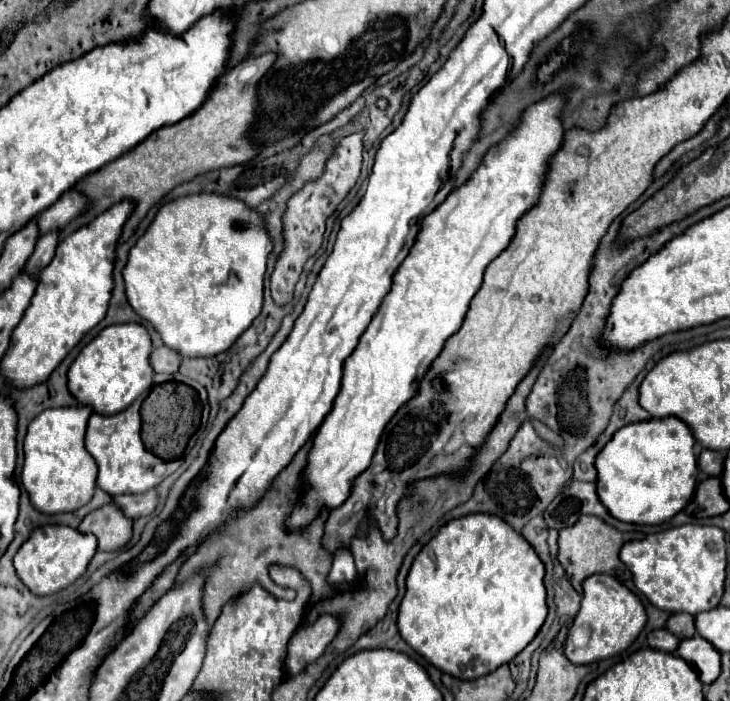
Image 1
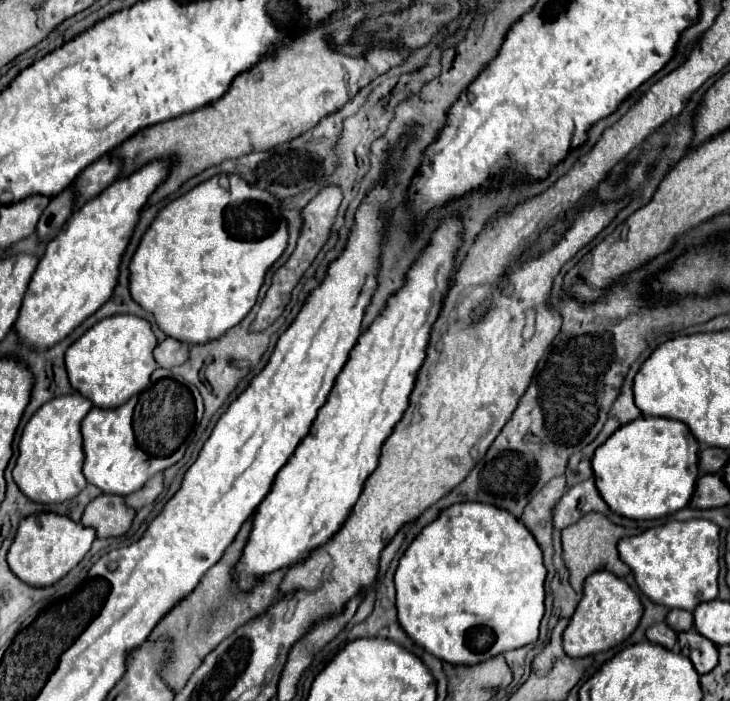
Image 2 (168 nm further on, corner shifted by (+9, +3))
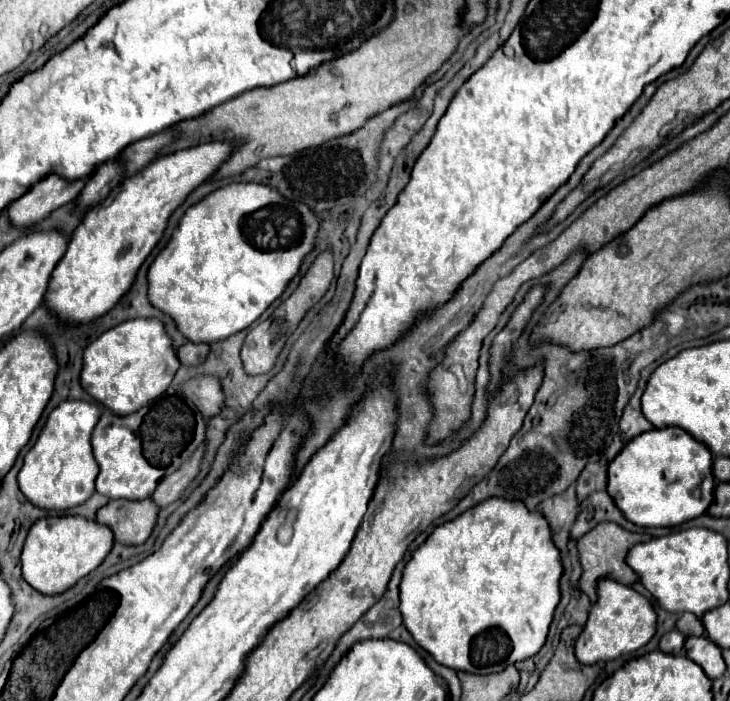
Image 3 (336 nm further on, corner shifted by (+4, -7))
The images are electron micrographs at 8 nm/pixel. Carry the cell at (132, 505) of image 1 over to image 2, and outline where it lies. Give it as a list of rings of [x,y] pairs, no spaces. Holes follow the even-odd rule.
[[[156,474],[156,476],[152,476],[140,490],[124,496],[124,504],[126,504],[126,506],[132,506],[134,510],[140,510],[140,508],[152,504],[152,502],[158,498],[158,494],[162,492],[162,488],[164,488],[164,484],[162,484],[162,474]]]

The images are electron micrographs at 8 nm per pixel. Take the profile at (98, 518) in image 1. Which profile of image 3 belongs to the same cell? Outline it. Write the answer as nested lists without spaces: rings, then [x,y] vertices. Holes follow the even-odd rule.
[[[151,498],[147,500],[109,500],[99,512],[97,512],[97,522],[105,524],[113,530],[115,542],[121,544],[143,544],[155,524],[157,524],[157,514],[159,506],[153,504]]]

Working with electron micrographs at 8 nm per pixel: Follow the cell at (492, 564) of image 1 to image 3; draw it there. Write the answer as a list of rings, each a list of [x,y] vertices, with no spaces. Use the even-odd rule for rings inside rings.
[[[485,500],[485,504],[477,504],[477,508],[469,508],[467,512],[457,516],[455,520],[435,528],[431,532],[431,536],[425,540],[425,544],[415,550],[415,554],[411,556],[411,560],[407,562],[407,566],[403,570],[403,580],[399,584],[399,590],[401,590],[399,610],[403,614],[403,624],[413,634],[417,644],[421,648],[425,648],[439,664],[453,668],[453,670],[471,672],[471,674],[493,674],[493,672],[505,670],[509,664],[515,664],[519,660],[527,660],[541,650],[541,646],[545,644],[555,608],[561,600],[561,590],[559,590],[561,574],[563,574],[561,554],[553,544],[553,536],[549,534],[549,522],[545,518],[541,518],[537,510],[529,512],[525,508],[525,504],[515,502],[515,500]]]

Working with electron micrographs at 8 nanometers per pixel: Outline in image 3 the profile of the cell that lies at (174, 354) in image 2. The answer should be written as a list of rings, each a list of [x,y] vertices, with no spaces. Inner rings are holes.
[[[187,342],[185,346],[181,346],[177,350],[177,356],[181,360],[181,364],[189,364],[189,366],[197,366],[207,358],[209,352],[209,344],[195,344],[195,342]]]

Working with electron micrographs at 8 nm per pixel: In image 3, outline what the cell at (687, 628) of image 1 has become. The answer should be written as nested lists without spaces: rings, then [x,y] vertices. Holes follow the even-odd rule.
[[[691,612],[681,614],[681,618],[677,620],[677,630],[681,634],[685,634],[685,636],[703,636],[705,634],[701,618],[695,616],[695,614],[691,614]]]

